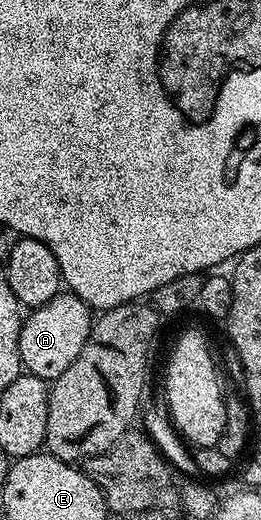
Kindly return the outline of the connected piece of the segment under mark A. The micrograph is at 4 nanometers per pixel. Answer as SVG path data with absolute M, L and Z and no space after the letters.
M60 291L49 303L39 305L23 317L19 332L19 360L22 368L42 381L52 382L62 375L65 367L81 355L81 347L91 334L93 310L76 293Z

